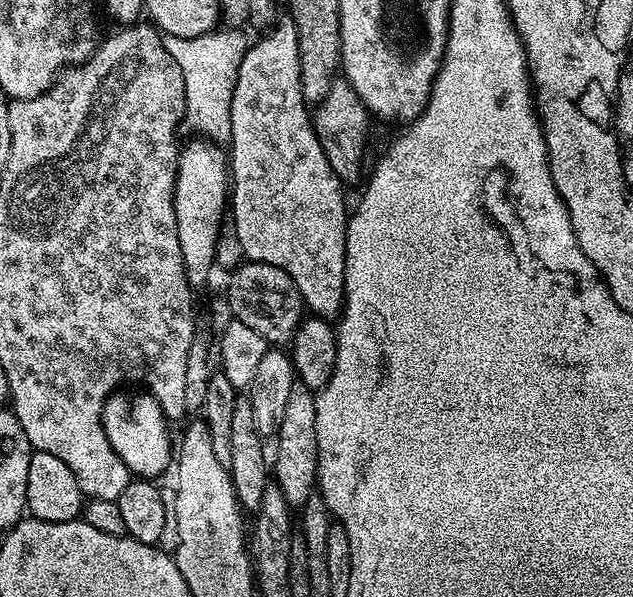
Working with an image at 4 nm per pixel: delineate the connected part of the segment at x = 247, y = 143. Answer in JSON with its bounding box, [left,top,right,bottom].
[228,21,348,320]

